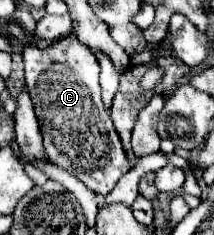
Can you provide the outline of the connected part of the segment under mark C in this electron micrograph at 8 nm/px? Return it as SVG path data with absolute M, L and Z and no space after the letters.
M71 35L55 41L49 49L25 45L23 65L27 91L35 103L35 115L41 125L47 155L55 165L67 169L97 195L105 197L121 175L131 169L131 161L101 101L99 63L95 55Z

